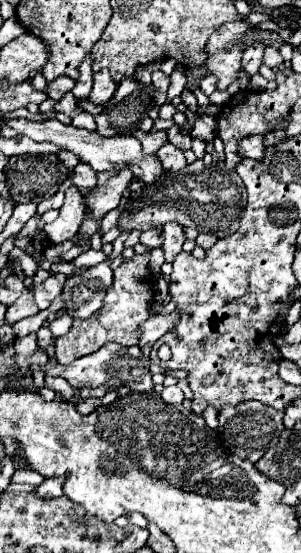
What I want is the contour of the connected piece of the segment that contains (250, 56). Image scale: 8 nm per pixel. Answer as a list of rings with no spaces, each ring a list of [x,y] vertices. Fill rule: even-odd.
[[[254,42],[250,46],[246,46],[244,54],[242,54],[242,68],[252,76],[258,72],[258,68],[262,66],[262,60],[264,60],[264,50],[266,50],[266,44],[262,42]]]

